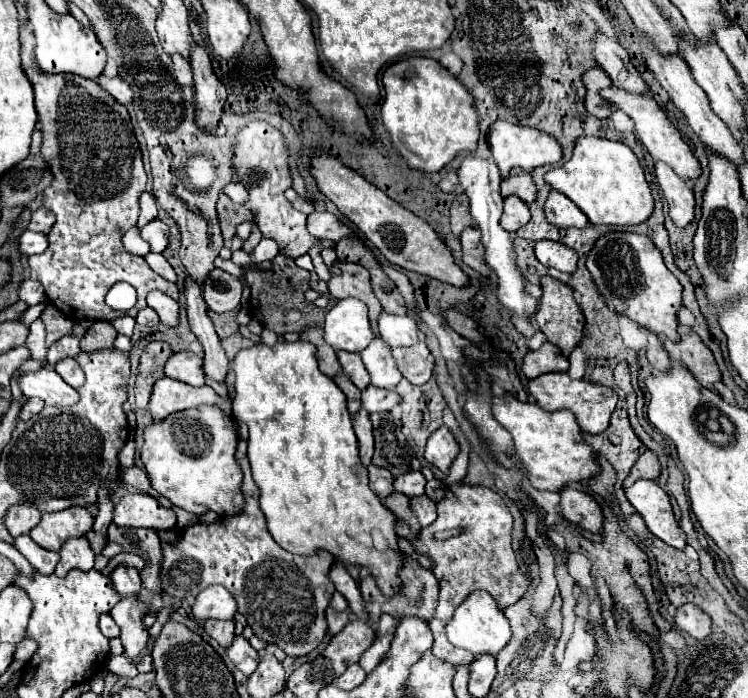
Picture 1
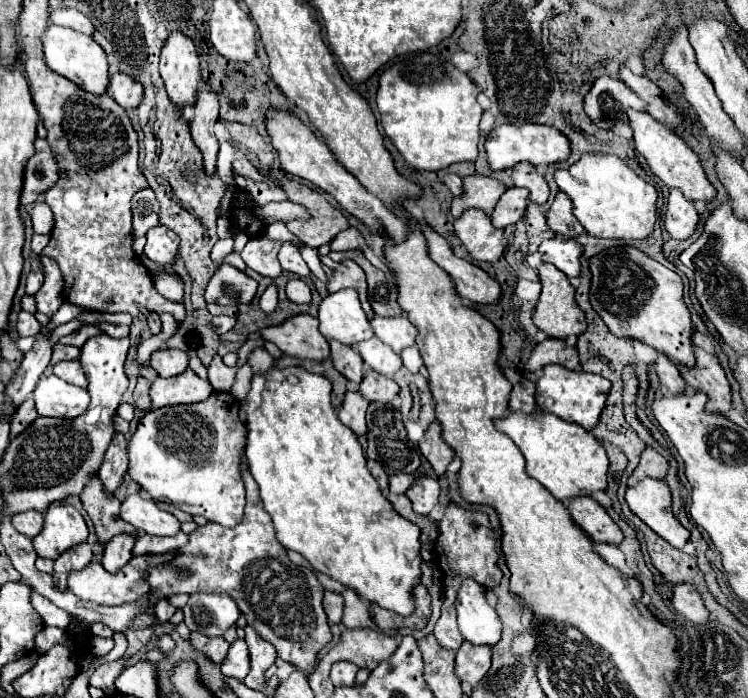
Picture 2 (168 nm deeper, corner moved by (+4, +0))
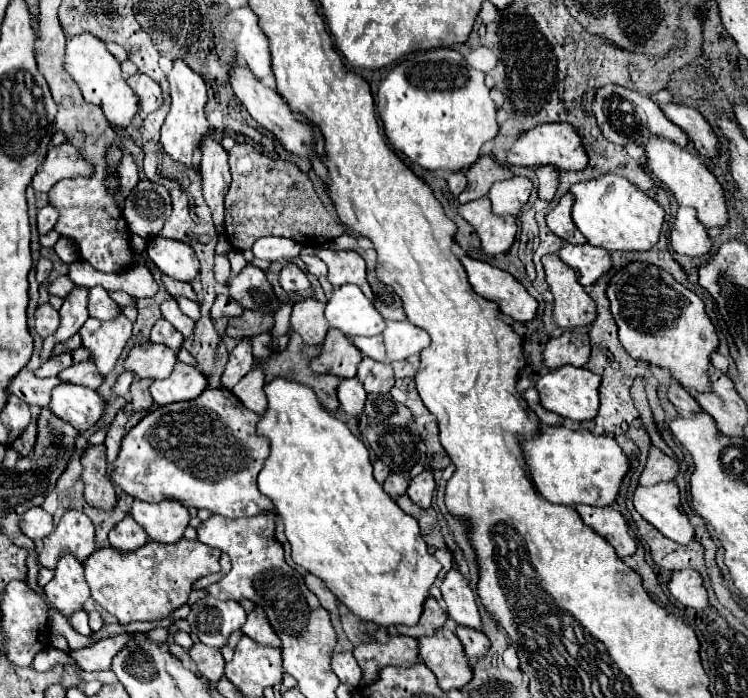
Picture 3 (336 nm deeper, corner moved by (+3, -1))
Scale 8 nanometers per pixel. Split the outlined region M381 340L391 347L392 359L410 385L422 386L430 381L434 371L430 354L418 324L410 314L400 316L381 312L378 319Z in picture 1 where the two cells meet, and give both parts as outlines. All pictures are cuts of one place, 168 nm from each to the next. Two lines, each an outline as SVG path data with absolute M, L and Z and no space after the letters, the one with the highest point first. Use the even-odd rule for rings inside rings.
M381 312L378 327L381 340L389 347L408 347L421 340L418 324L410 314L400 316Z
M424 339L408 347L391 347L392 359L410 385L422 386L430 381L434 371L433 355Z

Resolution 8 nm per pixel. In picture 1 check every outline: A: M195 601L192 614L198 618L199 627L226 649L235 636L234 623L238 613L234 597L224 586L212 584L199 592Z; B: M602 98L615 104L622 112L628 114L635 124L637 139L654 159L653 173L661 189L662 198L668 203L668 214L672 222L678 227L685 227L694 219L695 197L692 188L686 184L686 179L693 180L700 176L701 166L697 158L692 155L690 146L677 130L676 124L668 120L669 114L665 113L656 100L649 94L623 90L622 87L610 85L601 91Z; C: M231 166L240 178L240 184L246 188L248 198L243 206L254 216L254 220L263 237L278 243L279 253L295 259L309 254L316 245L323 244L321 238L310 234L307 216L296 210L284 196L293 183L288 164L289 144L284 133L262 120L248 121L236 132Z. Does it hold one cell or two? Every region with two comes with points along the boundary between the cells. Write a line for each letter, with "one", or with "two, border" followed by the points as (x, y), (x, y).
A: two, border (234, 619), (210, 618), (200, 624)
B: two, border (655, 161), (663, 161), (675, 173), (685, 179)
C: one

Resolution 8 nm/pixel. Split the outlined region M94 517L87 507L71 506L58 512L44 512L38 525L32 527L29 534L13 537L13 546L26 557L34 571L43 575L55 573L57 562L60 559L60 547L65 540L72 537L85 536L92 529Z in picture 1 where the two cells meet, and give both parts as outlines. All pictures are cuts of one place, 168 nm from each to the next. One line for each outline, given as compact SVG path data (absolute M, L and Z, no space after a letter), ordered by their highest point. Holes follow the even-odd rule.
M71 506L70 508L66 508L66 510L58 512L42 513L38 525L32 527L29 536L30 538L33 538L34 542L39 544L39 546L43 546L51 551L59 552L62 543L68 538L85 536L85 534L92 529L93 522L94 517L90 515L87 507Z
M21 534L13 537L13 546L26 557L26 560L32 565L34 571L43 575L55 573L57 562L60 559L60 553L48 550L39 546L30 538L29 534Z

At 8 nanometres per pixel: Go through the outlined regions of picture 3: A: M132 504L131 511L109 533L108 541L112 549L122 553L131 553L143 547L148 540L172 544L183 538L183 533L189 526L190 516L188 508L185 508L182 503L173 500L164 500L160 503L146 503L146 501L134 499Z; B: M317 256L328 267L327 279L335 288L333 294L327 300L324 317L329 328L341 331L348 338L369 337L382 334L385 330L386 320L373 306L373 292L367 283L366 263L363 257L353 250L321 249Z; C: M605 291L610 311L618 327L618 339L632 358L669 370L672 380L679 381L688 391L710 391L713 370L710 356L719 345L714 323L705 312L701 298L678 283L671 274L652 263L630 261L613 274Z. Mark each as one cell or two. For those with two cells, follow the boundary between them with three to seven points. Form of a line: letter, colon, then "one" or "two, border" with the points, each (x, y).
A: two, border (127, 514), (144, 531), (148, 539)
B: two, border (335, 288), (347, 283), (354, 284), (371, 300)
C: one

